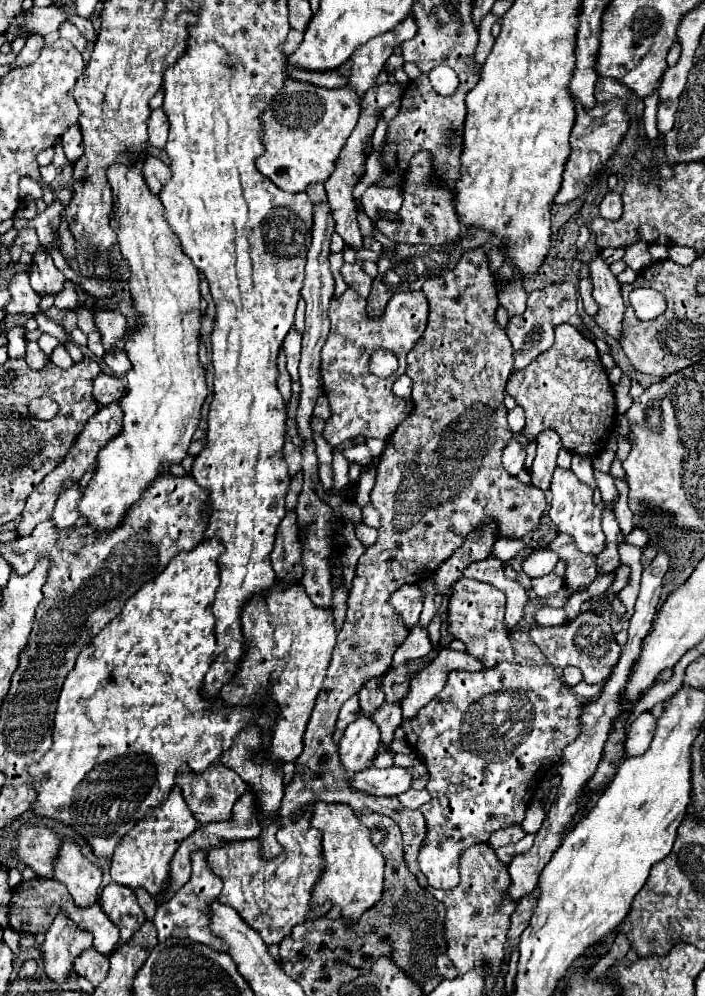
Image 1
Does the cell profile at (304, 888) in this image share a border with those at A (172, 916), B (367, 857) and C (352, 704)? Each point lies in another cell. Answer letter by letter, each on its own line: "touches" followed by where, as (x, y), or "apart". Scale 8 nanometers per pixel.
A: touches (213, 876)
B: touches (321, 854)
C: apart

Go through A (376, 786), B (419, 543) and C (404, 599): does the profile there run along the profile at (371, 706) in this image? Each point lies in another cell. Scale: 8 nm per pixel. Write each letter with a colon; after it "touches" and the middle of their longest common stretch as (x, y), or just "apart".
A: apart
B: touches (366, 683)
C: apart

